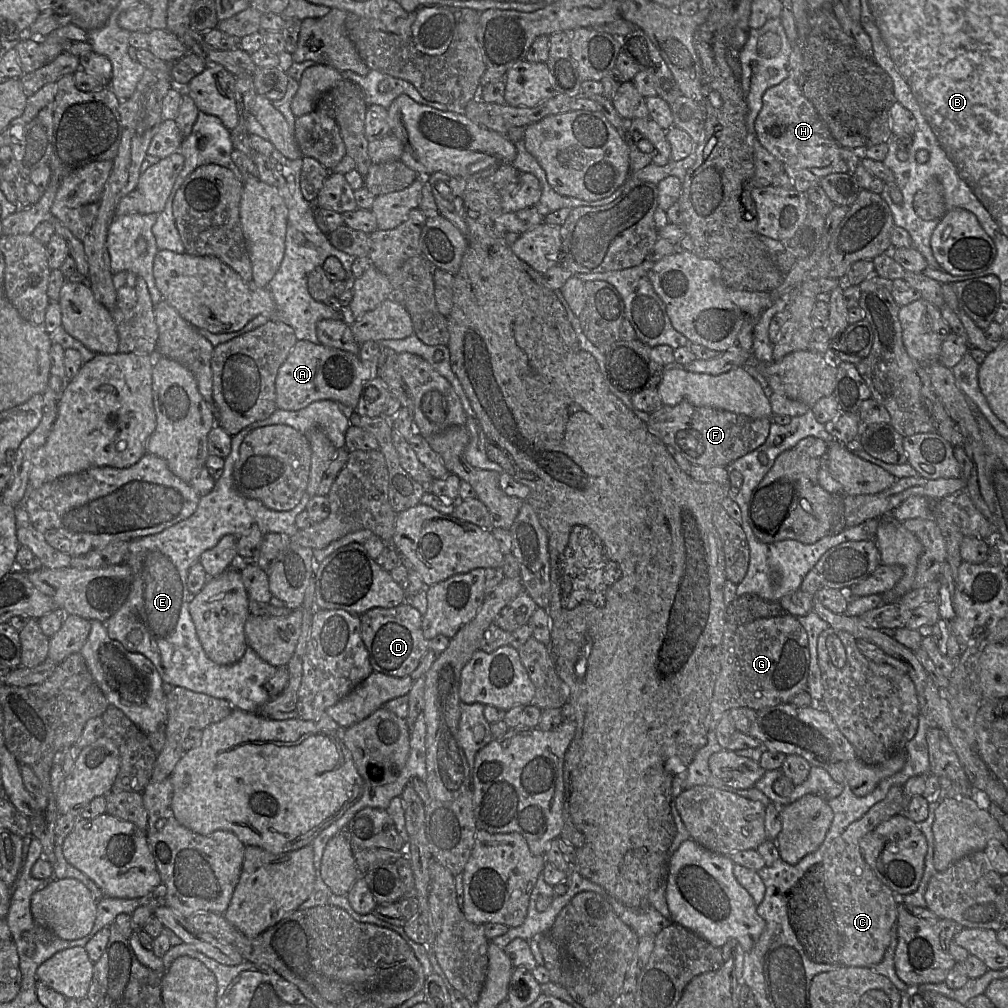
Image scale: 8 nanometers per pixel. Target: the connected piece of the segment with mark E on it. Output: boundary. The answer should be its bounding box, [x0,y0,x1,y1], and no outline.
[106,401,350,713]

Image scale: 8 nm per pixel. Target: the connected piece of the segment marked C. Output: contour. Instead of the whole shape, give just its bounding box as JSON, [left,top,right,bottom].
[821,785,904,968]

